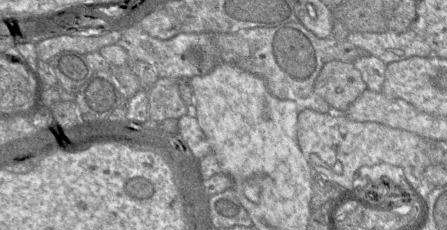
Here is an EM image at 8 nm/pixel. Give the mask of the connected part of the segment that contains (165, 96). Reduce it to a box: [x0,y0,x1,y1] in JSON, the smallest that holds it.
[148,78,189,122]

